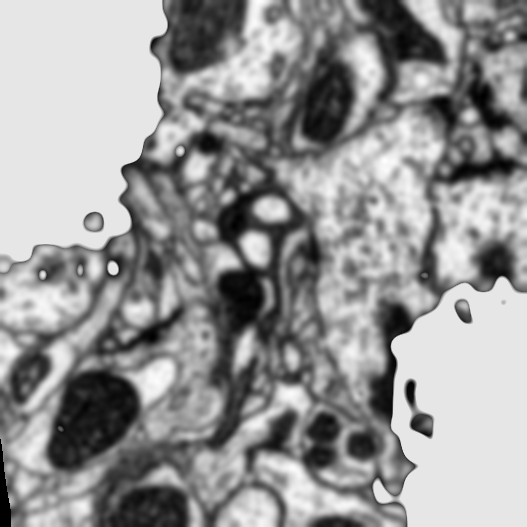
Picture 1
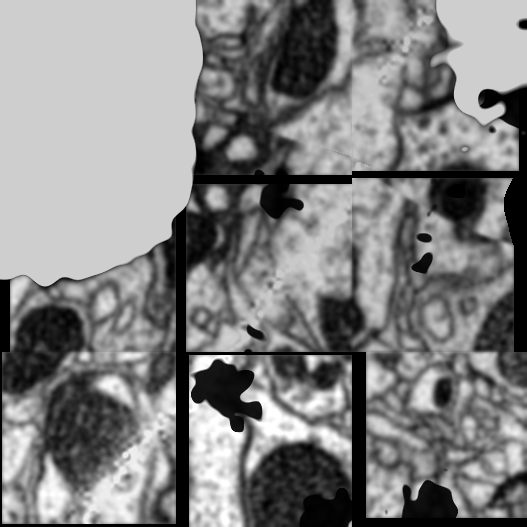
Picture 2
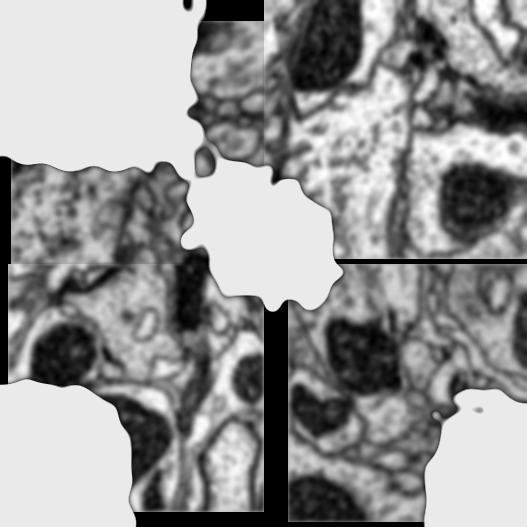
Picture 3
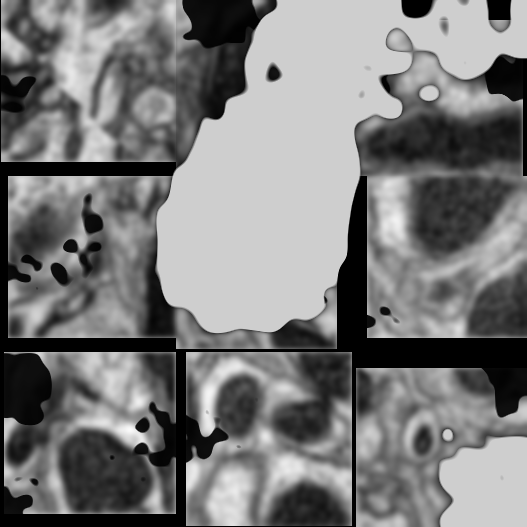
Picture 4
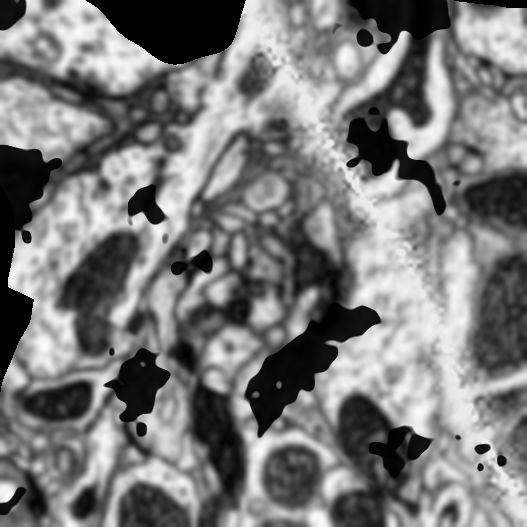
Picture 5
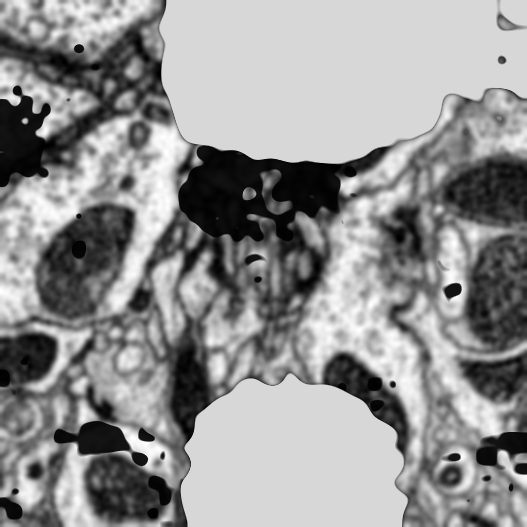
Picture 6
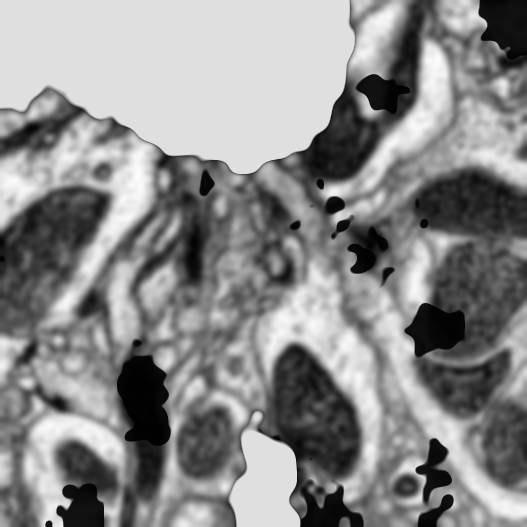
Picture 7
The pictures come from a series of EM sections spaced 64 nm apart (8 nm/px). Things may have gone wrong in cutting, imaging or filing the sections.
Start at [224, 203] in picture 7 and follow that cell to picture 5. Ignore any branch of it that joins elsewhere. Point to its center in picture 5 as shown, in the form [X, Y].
[238, 257]

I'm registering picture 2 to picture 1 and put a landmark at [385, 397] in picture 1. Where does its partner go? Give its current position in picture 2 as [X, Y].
[348, 327]

